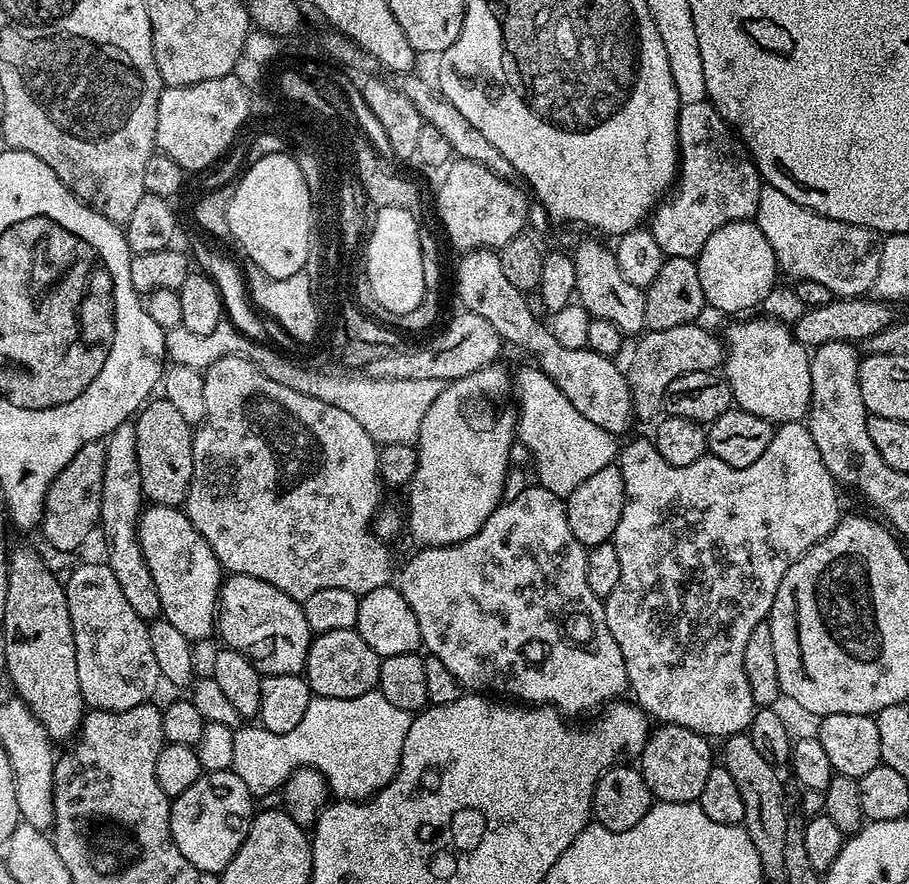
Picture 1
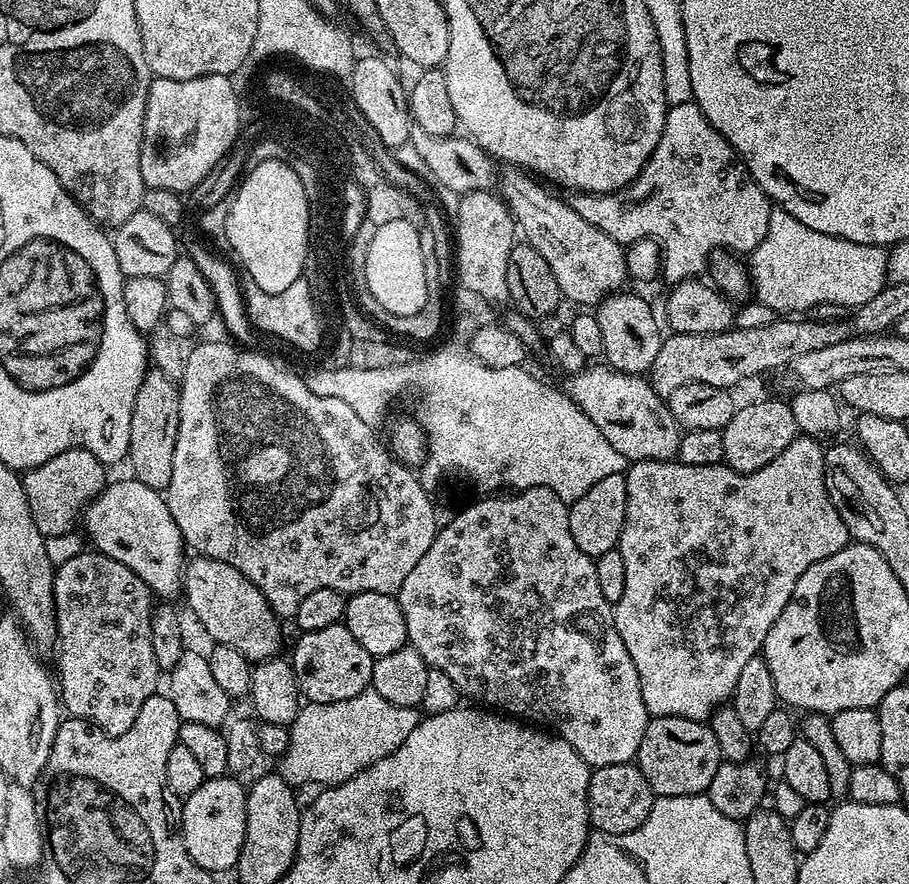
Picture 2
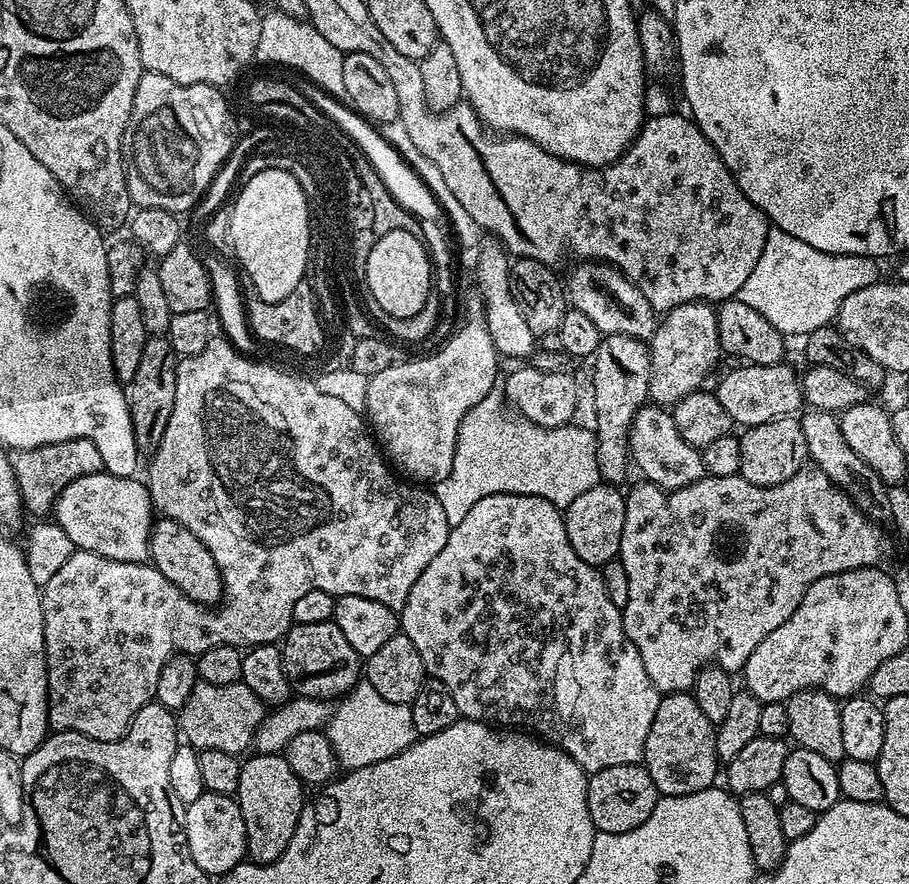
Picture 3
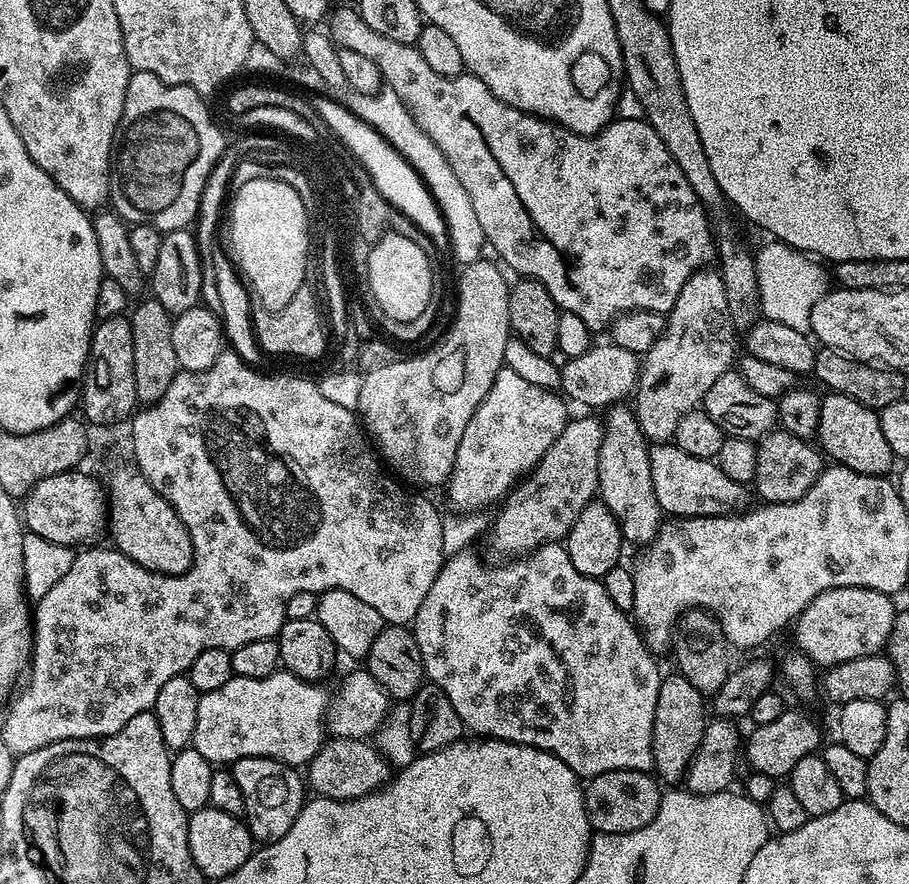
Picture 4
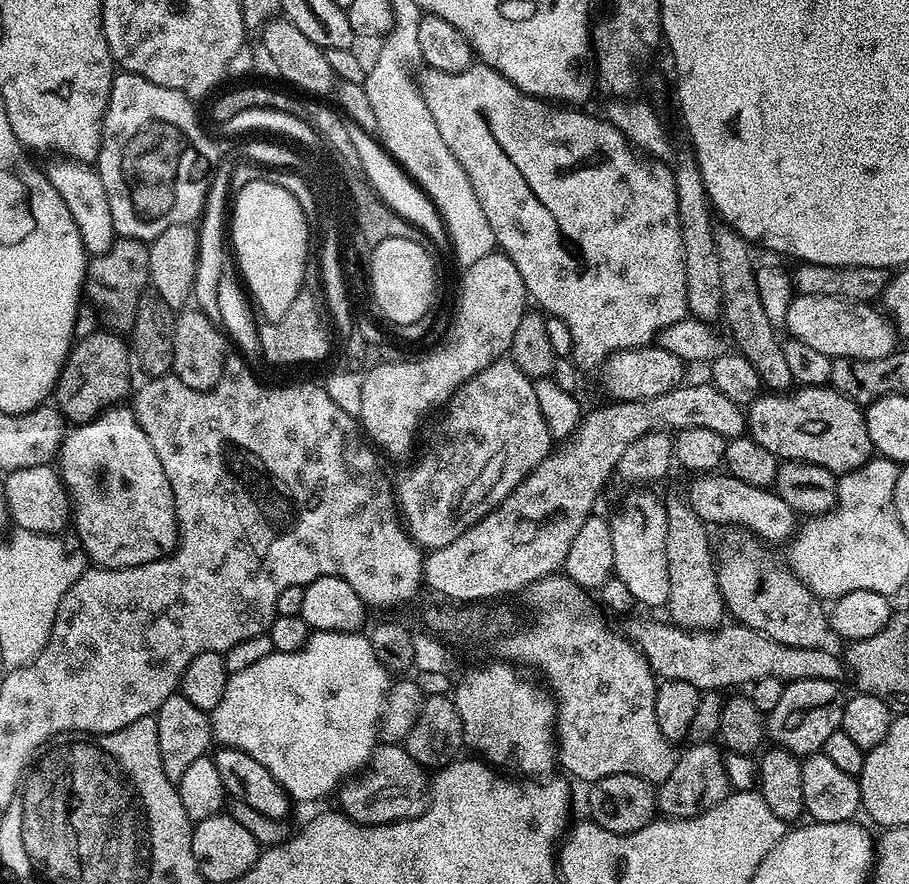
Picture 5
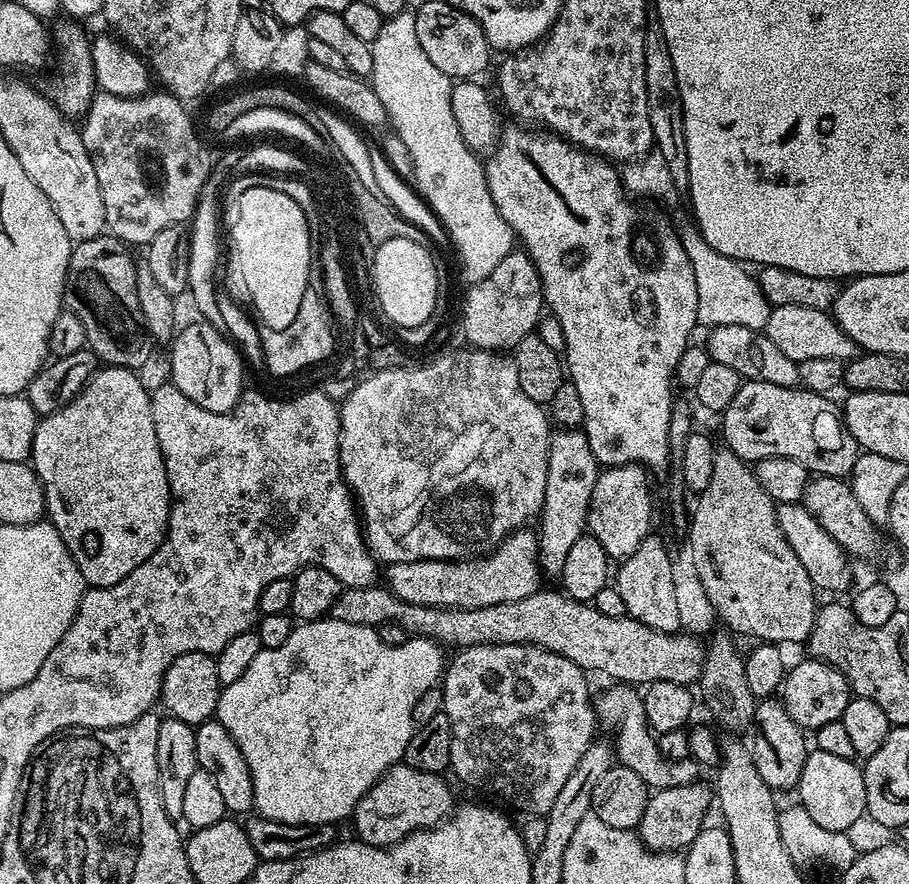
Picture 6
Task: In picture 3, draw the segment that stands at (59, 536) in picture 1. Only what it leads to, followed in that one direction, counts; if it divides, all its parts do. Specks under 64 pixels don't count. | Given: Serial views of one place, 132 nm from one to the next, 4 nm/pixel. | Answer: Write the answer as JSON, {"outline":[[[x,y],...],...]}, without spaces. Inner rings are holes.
{"outline":[[[70,438],[70,442],[54,442],[50,446],[38,446],[30,450],[18,448],[9,455],[9,460],[10,466],[14,468],[14,478],[24,503],[24,511],[29,517],[36,516],[32,518],[47,517],[55,509],[56,500],[62,494],[62,490],[66,490],[66,486],[70,486],[74,478],[86,478],[86,474],[104,471],[102,454],[98,454],[98,446],[94,446],[94,442],[86,438]]]}

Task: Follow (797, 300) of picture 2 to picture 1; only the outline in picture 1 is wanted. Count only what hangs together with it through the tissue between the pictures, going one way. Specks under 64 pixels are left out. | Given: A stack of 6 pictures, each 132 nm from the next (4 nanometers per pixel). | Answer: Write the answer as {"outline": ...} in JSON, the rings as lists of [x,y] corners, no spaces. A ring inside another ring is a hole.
{"outline":[[[764,184],[758,194],[758,210],[754,223],[766,234],[770,250],[774,250],[779,271],[812,284],[821,284],[836,298],[860,298],[871,289],[878,278],[881,233],[866,226],[854,226],[850,222],[838,222],[826,218],[798,202],[786,198],[782,190]]]}

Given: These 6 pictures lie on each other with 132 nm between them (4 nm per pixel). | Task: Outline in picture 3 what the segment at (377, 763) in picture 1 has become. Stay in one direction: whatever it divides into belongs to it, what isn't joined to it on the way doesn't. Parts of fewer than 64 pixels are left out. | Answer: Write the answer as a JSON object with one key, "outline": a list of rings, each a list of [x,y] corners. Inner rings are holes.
{"outline":[[[366,682],[357,683],[331,709],[326,735],[339,767],[344,770],[370,766],[374,762],[394,758],[394,754],[406,750],[418,738],[411,707],[398,702],[386,702],[386,698],[382,698],[382,694],[378,694],[378,690],[374,690],[374,686]]]}

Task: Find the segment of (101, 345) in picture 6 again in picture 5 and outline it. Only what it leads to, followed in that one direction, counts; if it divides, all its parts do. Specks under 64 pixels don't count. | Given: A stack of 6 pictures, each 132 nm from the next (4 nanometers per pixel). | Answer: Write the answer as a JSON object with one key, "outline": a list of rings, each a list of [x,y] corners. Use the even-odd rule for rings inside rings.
{"outline":[[[129,236],[116,239],[110,250],[106,250],[106,254],[89,259],[84,277],[86,296],[96,309],[105,329],[117,334],[131,333],[134,318],[138,314],[138,302],[146,295],[146,289],[150,284],[149,274],[148,244]]]}

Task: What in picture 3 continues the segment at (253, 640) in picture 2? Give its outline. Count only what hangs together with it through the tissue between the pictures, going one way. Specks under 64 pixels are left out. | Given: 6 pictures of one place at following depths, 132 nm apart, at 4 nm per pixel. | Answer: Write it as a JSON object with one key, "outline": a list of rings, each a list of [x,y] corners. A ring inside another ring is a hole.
{"outline":[[[171,518],[157,519],[152,525],[152,536],[148,539],[148,554],[152,567],[159,570],[162,578],[174,582],[174,586],[178,586],[182,594],[199,604],[215,606],[220,603],[224,583],[218,562],[214,562],[214,554],[206,550],[206,546],[187,523]]]}

